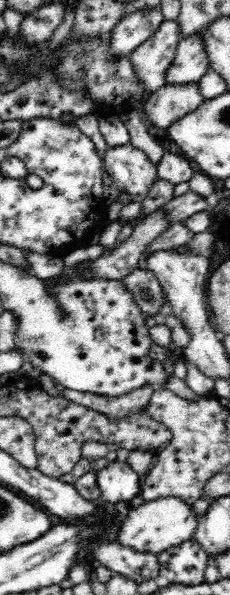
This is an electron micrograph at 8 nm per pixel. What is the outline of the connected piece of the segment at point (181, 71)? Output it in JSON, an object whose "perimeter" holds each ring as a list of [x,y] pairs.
{"perimeter":[[[200,33],[180,39],[178,46],[176,46],[174,59],[164,76],[166,83],[198,83],[202,76],[211,70],[208,51],[204,51],[204,43],[200,39]]]}

